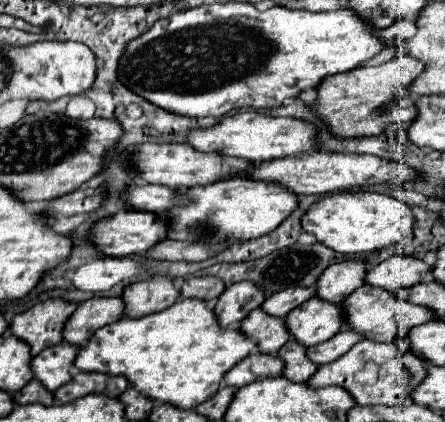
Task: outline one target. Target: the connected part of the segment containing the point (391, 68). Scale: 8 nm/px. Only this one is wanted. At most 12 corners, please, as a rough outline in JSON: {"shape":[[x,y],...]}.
{"shape":[[413,56],[363,66],[317,88],[337,136],[375,136],[417,118]]}

